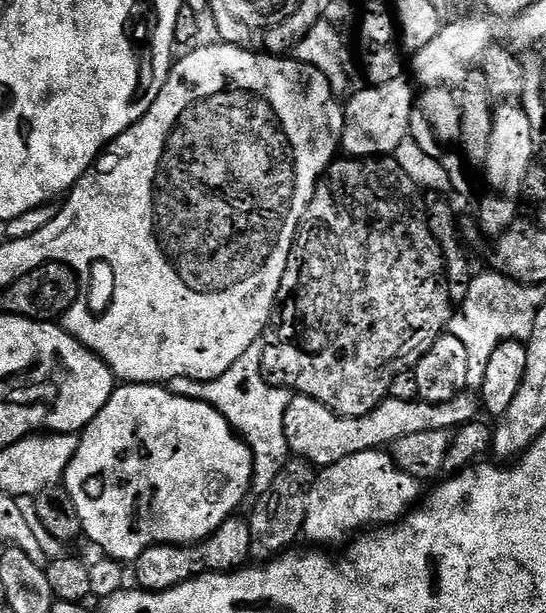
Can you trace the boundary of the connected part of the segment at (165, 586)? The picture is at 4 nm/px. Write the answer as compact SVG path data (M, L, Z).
M246 519L226 520L211 536L198 544L158 544L133 562L135 580L145 592L164 592L181 582L189 582L210 572L238 572L251 560L251 525Z

